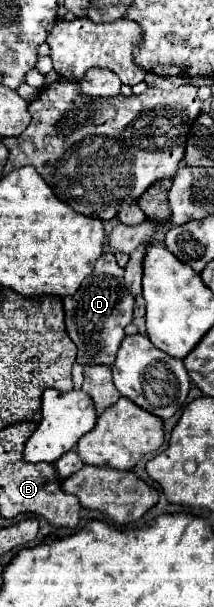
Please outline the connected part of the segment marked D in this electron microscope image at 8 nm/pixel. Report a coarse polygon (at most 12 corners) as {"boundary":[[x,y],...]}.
{"boundary":[[104,252],[64,298],[78,362],[112,366],[134,298]]}

